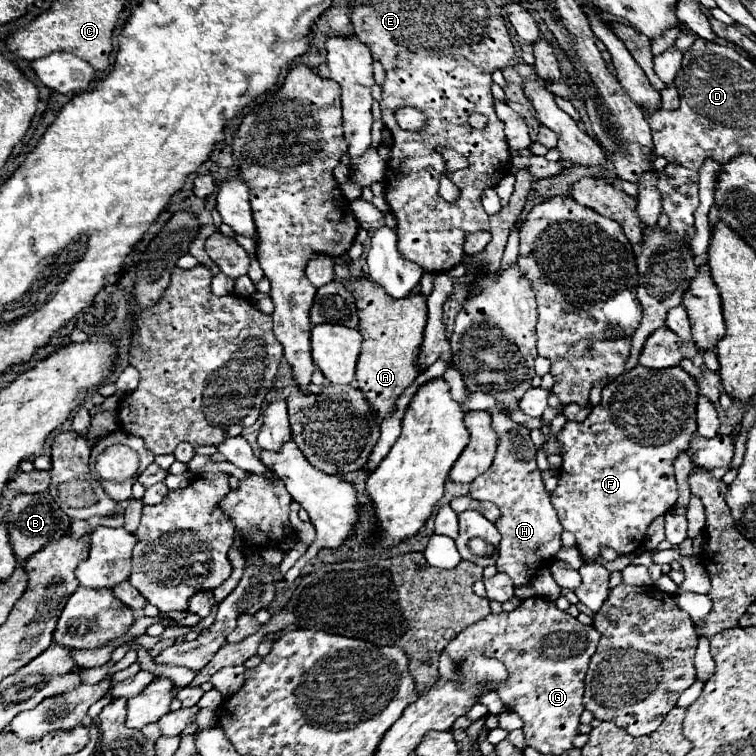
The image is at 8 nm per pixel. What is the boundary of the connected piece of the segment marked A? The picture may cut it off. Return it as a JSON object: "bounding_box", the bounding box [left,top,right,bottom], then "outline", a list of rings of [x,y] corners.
{"bounding_box":[353,282,427,420],"outline":[[[357,282],[353,296],[359,312],[359,332],[363,336],[355,386],[365,394],[375,418],[385,420],[397,410],[397,398],[419,374],[417,354],[421,350],[423,330],[427,324],[427,304],[421,294],[409,294],[403,300],[395,300],[387,296],[381,286],[375,286],[375,282]]]}

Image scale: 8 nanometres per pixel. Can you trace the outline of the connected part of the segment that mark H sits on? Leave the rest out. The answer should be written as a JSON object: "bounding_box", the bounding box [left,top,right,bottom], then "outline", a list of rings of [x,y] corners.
{"bounding_box":[443,366,563,586],"outline":[[[453,366],[447,368],[443,378],[449,382],[451,396],[459,400],[465,412],[483,410],[483,412],[489,412],[493,418],[493,430],[499,436],[497,454],[495,454],[493,466],[477,480],[471,482],[469,494],[475,500],[491,500],[501,510],[501,516],[495,522],[495,528],[501,532],[499,560],[495,566],[499,572],[507,574],[513,580],[513,586],[527,586],[537,574],[537,570],[547,566],[549,560],[553,560],[555,554],[561,550],[561,532],[563,532],[557,512],[549,502],[549,492],[543,486],[541,470],[537,468],[537,460],[535,460],[537,448],[531,442],[529,428],[517,426],[511,420],[511,416],[507,416],[499,408],[499,402],[489,394],[469,392],[459,372]]]}

